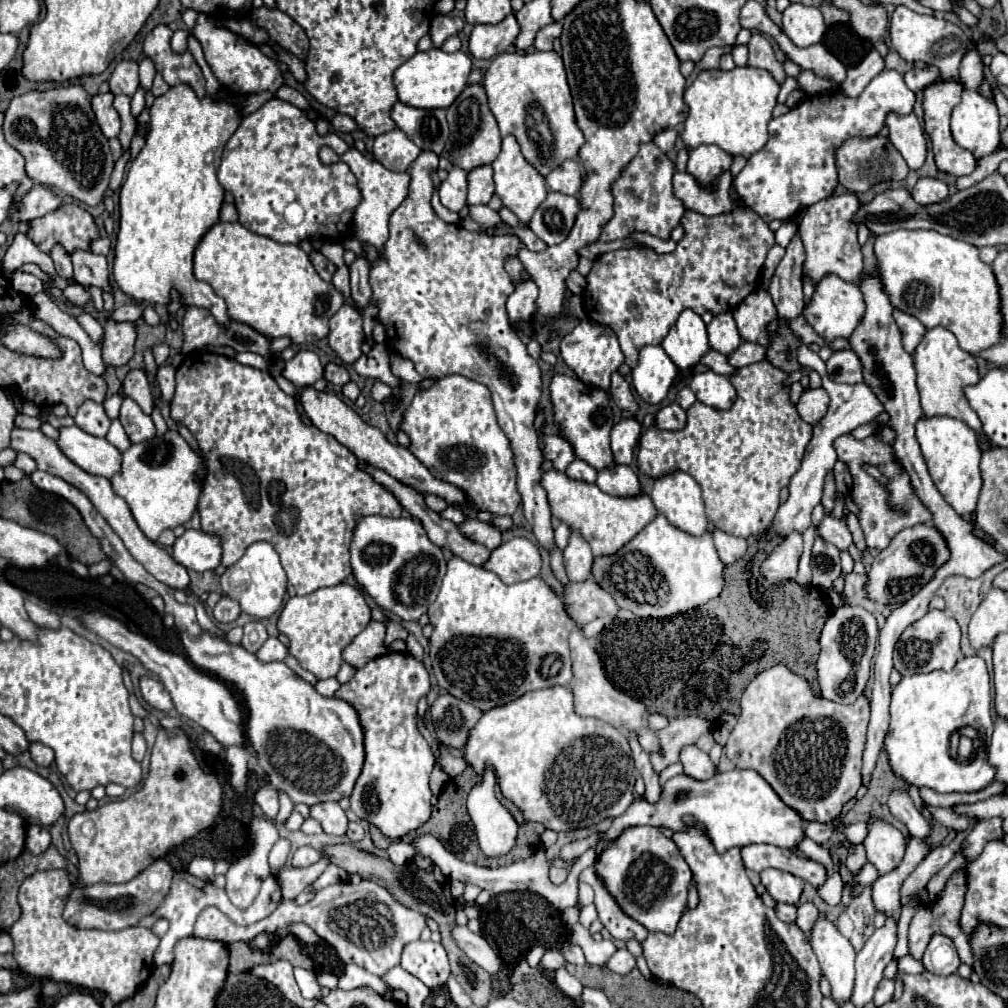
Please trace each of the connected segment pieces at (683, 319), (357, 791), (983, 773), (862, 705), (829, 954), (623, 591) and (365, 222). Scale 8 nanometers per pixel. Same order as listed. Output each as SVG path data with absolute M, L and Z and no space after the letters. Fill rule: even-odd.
M693 309L681 311L661 347L679 369L689 369L699 363L703 353L709 351L707 329L701 315L697 315Z
M385 653L369 661L335 693L357 709L365 727L365 765L349 797L351 811L391 839L409 835L431 817L429 773L435 757L417 729L417 701L427 693L427 669L421 681L421 663L411 653Z
M961 657L957 665L947 671L931 671L925 675L911 675L903 677L897 687L893 687L891 695L891 723L889 731L885 735L885 749L889 757L889 765L897 779L905 781L907 785L915 787L929 787L939 793L971 793L987 787L995 771L989 767L987 757L977 757L971 763L957 763L949 755L949 737L955 729L971 725L977 731L993 731L993 719L991 719L991 689L989 689L989 673L985 667L985 661L981 657Z
M775 665L747 685L741 697L741 715L727 741L727 757L739 769L755 769L789 807L801 811L805 821L831 821L839 815L843 803L855 797L861 787L861 757L865 751L867 725L869 701L863 695L851 705L815 697L805 679L791 673L785 665Z
M825 917L819 919L811 933L811 947L821 965L821 973L831 985L831 999L837 1005L851 1001L855 981L855 949Z
M661 513L639 535L635 535L621 551L617 551L615 555L609 555L609 557L597 557L593 563L593 579L617 599L621 609L629 609L639 617L657 617L657 619L685 613L689 609L695 609L695 607L705 605L707 601L715 599L723 589L723 571L725 571L725 563L719 559L711 533L703 533L699 537L689 535L689 533L673 527L667 521L667 517ZM653 569L663 577L661 589L655 587Z
M349 147L349 151L345 155L341 155L341 159L355 173L355 177L359 181L361 195L363 195L363 201L359 203L359 207L355 211L355 221L353 221L353 229L355 231L353 231L353 237L359 239L361 243L371 243L383 255L385 243L389 239L389 217L405 201L405 197L409 195L411 175L407 175L407 173L395 173L395 171L389 173L389 169L385 169L377 161L369 161L355 147Z

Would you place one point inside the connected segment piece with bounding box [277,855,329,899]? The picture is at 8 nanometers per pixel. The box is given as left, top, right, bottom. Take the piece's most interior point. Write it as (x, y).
(293, 880)

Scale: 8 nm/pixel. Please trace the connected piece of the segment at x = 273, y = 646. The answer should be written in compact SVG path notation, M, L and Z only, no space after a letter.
M269 637L261 647L259 651L255 653L259 661L263 663L269 663L269 661L283 661L285 655L287 655L287 647L277 639L277 637Z

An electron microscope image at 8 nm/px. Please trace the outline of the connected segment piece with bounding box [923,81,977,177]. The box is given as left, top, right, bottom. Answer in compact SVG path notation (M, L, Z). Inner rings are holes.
M941 81L941 83L931 83L929 87L925 87L925 133L931 139L931 147L933 147L933 155L935 155L935 163L939 171L945 171L949 175L971 175L977 167L977 161L973 157L971 151L959 147L949 131L949 119L951 119L951 111L953 107L959 103L961 99L961 91L963 85L957 81Z

